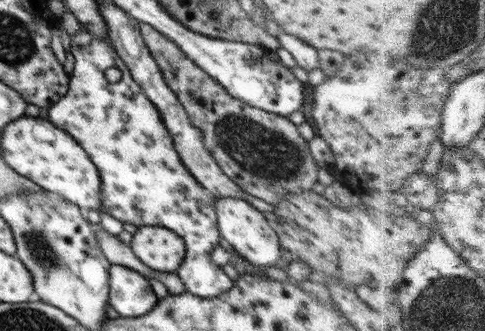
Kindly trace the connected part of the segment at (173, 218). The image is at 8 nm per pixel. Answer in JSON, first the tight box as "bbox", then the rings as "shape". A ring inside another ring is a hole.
{"bbox":[47,26,234,298],"shape":[[[81,26],[80,33],[71,37],[69,52],[75,58],[73,72],[69,76],[69,89],[49,108],[47,119],[79,142],[92,164],[98,168],[102,193],[102,206],[98,212],[109,214],[124,224],[134,224],[136,228],[160,226],[173,230],[184,239],[186,245],[186,256],[176,272],[185,285],[185,291],[202,298],[214,298],[226,293],[234,287],[234,281],[211,259],[211,252],[220,246],[221,237],[215,214],[215,197],[192,177],[181,162],[158,109],[132,78],[129,68],[109,40],[96,38]],[[108,68],[120,70],[120,81],[112,83],[106,79],[104,72]]]}

